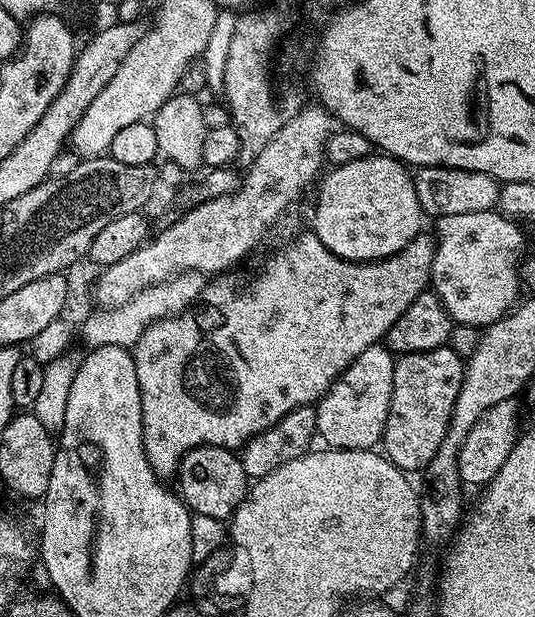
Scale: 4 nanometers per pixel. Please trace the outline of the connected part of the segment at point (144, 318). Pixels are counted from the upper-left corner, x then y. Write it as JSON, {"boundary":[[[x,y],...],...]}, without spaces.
{"boundary":[[[200,272],[178,274],[162,283],[156,283],[136,293],[118,307],[98,307],[82,325],[82,339],[87,348],[100,346],[124,346],[131,348],[152,322],[161,318],[177,316],[185,312],[205,292],[207,278]]]}

